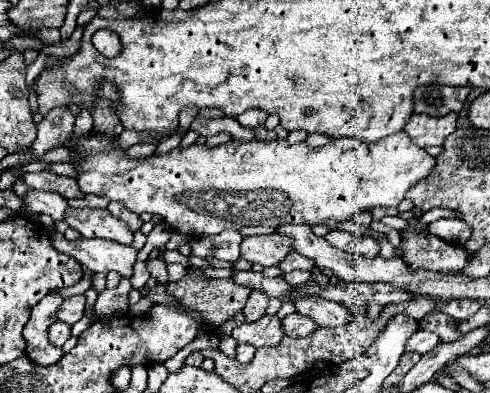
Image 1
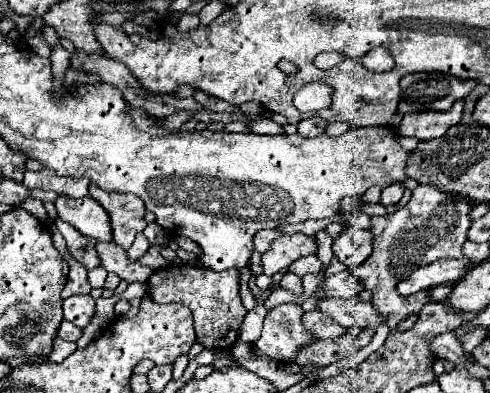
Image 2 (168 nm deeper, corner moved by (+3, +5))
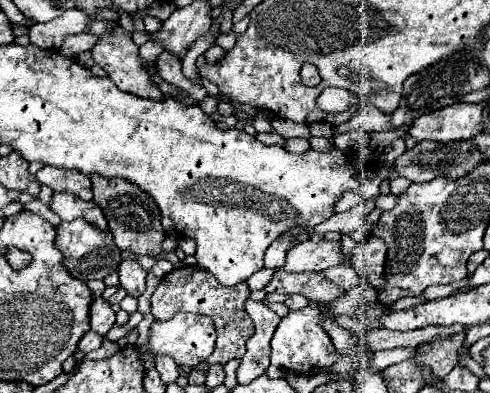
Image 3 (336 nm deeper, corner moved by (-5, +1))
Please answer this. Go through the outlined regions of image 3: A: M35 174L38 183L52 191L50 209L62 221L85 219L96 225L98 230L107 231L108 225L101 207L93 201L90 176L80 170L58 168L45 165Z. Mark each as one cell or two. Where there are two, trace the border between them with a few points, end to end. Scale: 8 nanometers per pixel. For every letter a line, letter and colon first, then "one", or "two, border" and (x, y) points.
A: two, border (54, 192), (71, 192), (84, 200), (92, 200)

